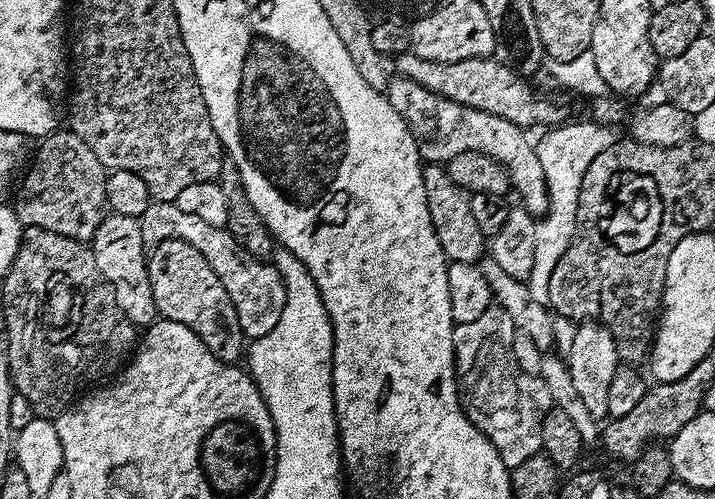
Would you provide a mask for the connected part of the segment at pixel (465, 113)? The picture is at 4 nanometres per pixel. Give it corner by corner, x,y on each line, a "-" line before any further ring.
396,74
393,77
388,88
386,87
386,95
390,106
400,115
416,140
421,161
443,165
463,152
477,152
488,156
504,168
511,191
520,195
519,203
529,215
540,218
547,213
548,187
544,171
542,164
538,162
533,141
528,141
529,133
525,129
519,128
514,122
506,122
506,118
450,102
448,98
442,98
418,86
405,76

